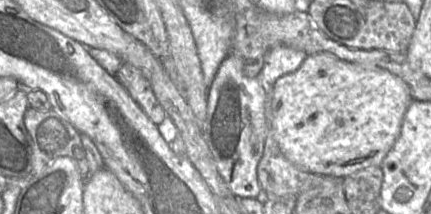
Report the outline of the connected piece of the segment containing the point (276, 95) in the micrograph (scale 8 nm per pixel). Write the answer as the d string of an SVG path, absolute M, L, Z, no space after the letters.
M317 53L308 56L301 66L293 73L280 77L273 84L270 94L267 94L266 115L269 120L270 136L280 153L293 165L301 170L323 176L345 177L359 170L380 166L387 153L396 142L402 127L404 115L412 102L408 84L400 77L389 71L360 65L339 59L333 54Z

